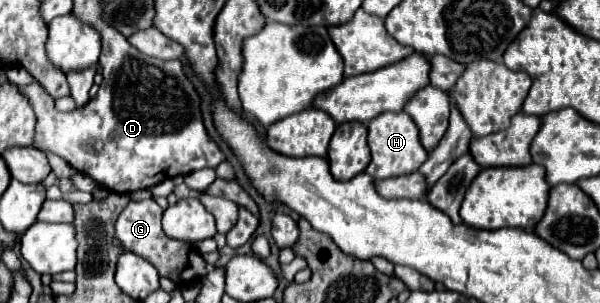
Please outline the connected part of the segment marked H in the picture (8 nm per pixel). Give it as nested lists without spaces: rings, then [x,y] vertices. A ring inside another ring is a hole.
[[[389,112],[389,114],[379,114],[373,118],[373,122],[367,124],[369,128],[369,148],[371,148],[371,162],[367,166],[367,174],[371,178],[393,178],[393,176],[403,176],[419,170],[419,166],[427,160],[427,150],[419,142],[419,130],[415,122],[411,120],[409,114],[405,112]]]

